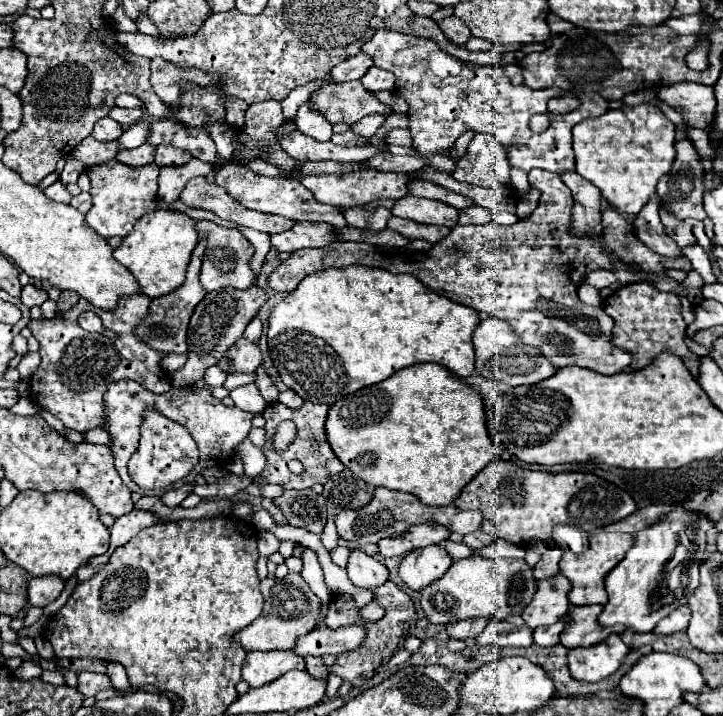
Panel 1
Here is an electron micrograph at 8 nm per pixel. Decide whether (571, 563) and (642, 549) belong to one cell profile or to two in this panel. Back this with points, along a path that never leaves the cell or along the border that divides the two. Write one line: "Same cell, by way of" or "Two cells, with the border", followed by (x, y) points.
Two cells, with the border (603, 606), (608, 604), (608, 592), (605, 588), (606, 575), (624, 559), (626, 553), (634, 545), (633, 534)

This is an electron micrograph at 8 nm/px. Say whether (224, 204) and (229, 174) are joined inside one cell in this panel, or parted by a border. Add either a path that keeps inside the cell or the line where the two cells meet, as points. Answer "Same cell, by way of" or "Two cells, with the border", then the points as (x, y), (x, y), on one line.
Two cells, with the border (216, 182), (224, 186), (224, 189), (242, 203), (244, 207), (260, 211), (260, 213), (279, 215), (295, 222)

